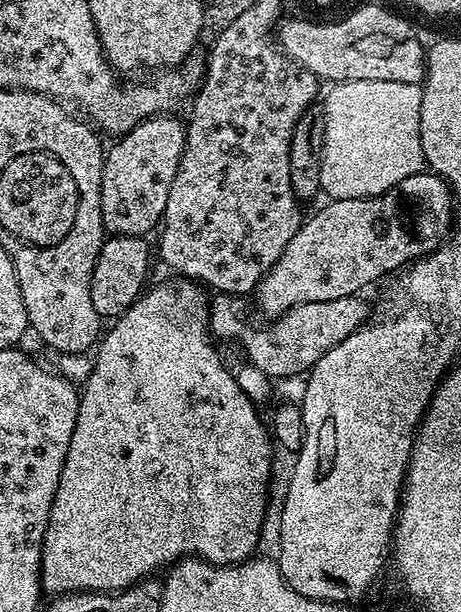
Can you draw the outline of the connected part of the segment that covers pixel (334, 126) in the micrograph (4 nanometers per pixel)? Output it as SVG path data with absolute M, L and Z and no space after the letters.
M344 80L330 85L331 93L321 104L325 114L325 146L321 162L321 189L333 200L379 196L397 186L401 178L424 171L421 150L420 85L405 82L377 82L376 80Z

